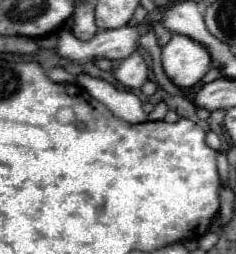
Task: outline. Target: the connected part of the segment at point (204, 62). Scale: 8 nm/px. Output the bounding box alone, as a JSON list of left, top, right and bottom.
[162,34,212,88]

